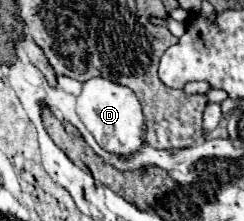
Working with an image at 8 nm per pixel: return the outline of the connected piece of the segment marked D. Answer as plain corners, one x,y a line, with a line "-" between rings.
94,78
84,82
82,94
78,96
78,116
94,136
94,140
110,154
120,158
130,158
138,154
144,144
144,114
136,94
120,84
114,84
106,78

